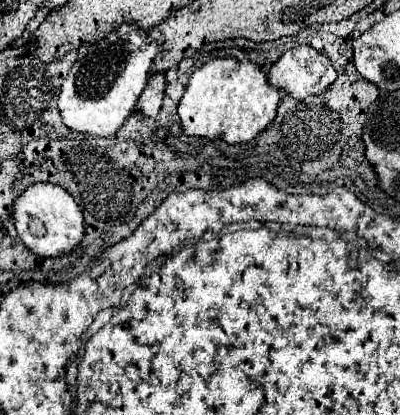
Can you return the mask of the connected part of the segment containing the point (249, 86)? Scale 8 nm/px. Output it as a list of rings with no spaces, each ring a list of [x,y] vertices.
[[[211,59],[195,69],[189,85],[179,101],[177,117],[181,131],[189,137],[203,137],[209,141],[221,139],[229,145],[247,143],[255,139],[275,119],[281,91],[269,87],[267,75],[257,63],[237,59]]]

